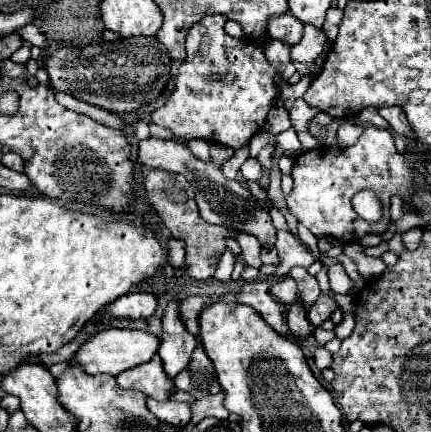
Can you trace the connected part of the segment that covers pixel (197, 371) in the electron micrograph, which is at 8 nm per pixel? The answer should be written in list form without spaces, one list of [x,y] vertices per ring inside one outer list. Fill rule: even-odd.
[[[201,344],[195,348],[195,352],[191,356],[191,364],[179,376],[175,376],[173,382],[179,390],[191,394],[195,400],[203,398],[203,396],[217,394],[221,390],[217,376],[215,376],[213,362],[203,352]]]

